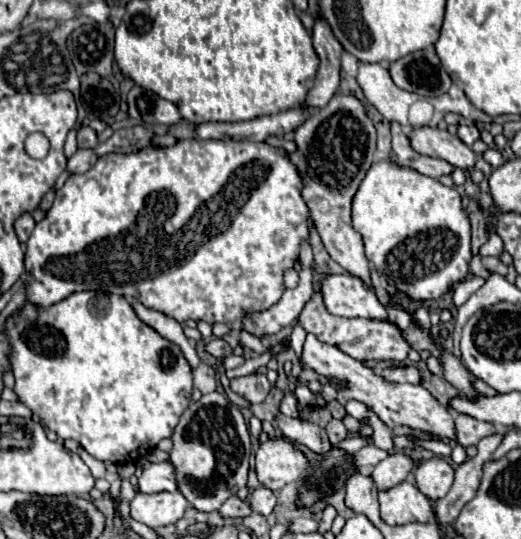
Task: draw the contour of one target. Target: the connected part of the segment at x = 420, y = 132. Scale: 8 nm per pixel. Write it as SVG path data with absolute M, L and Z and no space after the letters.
M422 126L422 128L414 128L408 134L408 138L410 138L410 146L424 156L442 158L462 170L472 168L476 164L476 154L458 136L452 136L448 130Z

